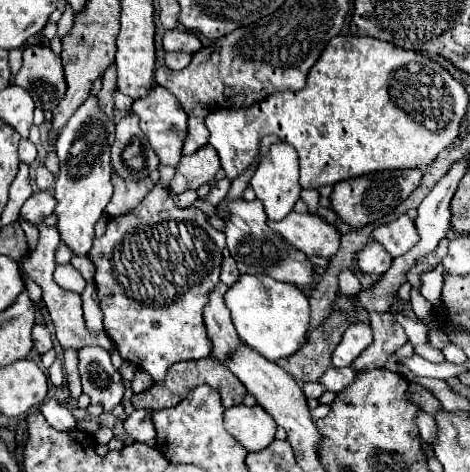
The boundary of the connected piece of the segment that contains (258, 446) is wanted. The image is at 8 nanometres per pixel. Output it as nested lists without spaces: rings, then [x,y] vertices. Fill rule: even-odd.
[[[235,405],[225,411],[225,429],[249,453],[261,451],[275,439],[277,425],[259,405]]]

